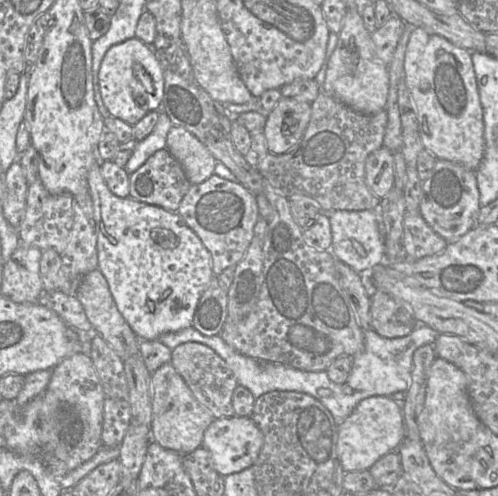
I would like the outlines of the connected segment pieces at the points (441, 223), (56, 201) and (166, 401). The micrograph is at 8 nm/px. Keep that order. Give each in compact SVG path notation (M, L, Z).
M437 159L430 175L422 182L419 213L428 225L448 243L454 242L477 224L480 207L475 171L455 162Z
M39 178L28 185L24 219L18 228L18 235L22 244L35 246L40 250L52 248L60 254L67 245L73 223L74 210L71 193L51 194Z
M171 362L159 367L151 377L152 441L181 455L191 453L201 447L205 430L215 420L211 411L194 397Z

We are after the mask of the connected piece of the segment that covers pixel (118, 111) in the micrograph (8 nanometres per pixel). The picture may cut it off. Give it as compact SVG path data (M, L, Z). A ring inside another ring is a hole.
M131 38L112 46L105 54L99 70L99 86L105 107L110 115L134 126L146 114L159 111L164 97L164 64L153 46L148 46L138 38ZM137 98L144 98L145 105L139 105Z

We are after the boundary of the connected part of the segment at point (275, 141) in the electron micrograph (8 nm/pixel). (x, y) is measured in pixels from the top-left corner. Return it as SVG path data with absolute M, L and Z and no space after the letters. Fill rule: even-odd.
M282 97L267 113L263 129L267 148L272 154L285 154L302 139L311 116L311 104Z

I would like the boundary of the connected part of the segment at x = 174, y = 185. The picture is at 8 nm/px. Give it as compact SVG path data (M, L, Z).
M165 148L158 150L129 177L129 196L176 212L191 183L181 164Z

